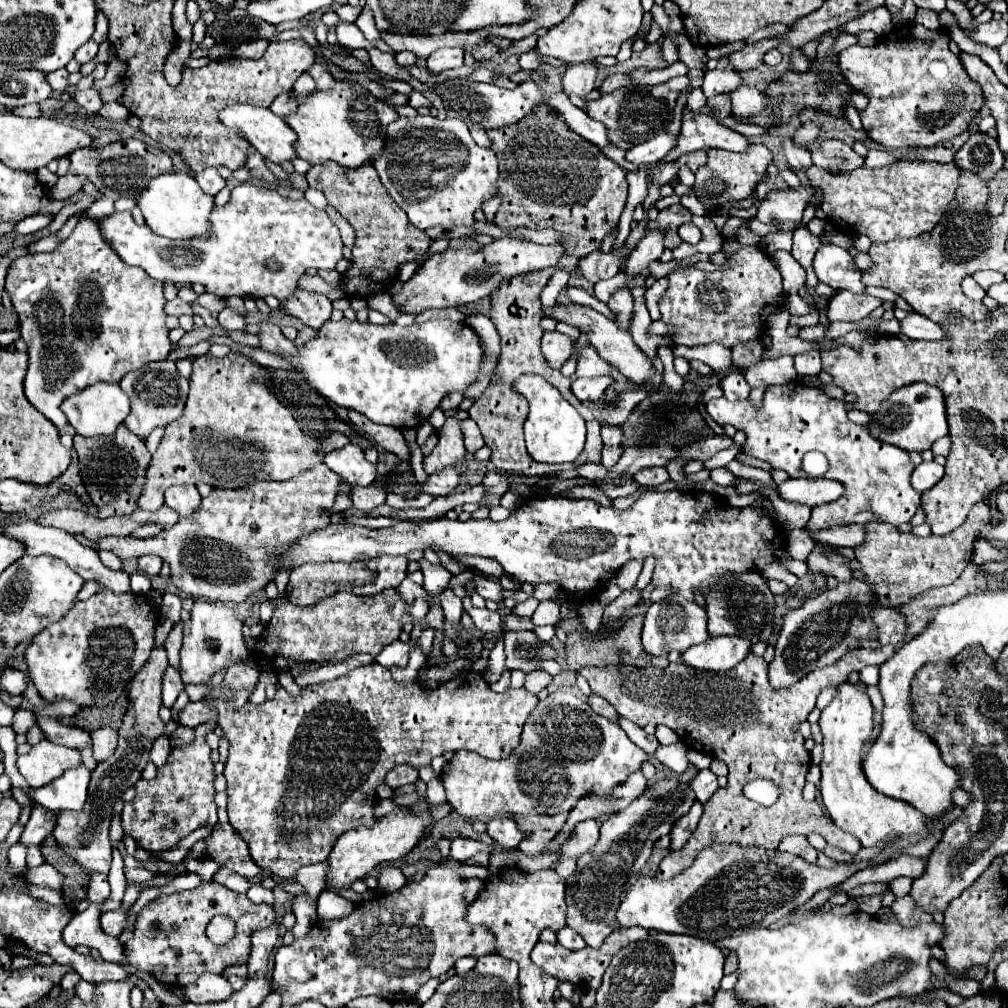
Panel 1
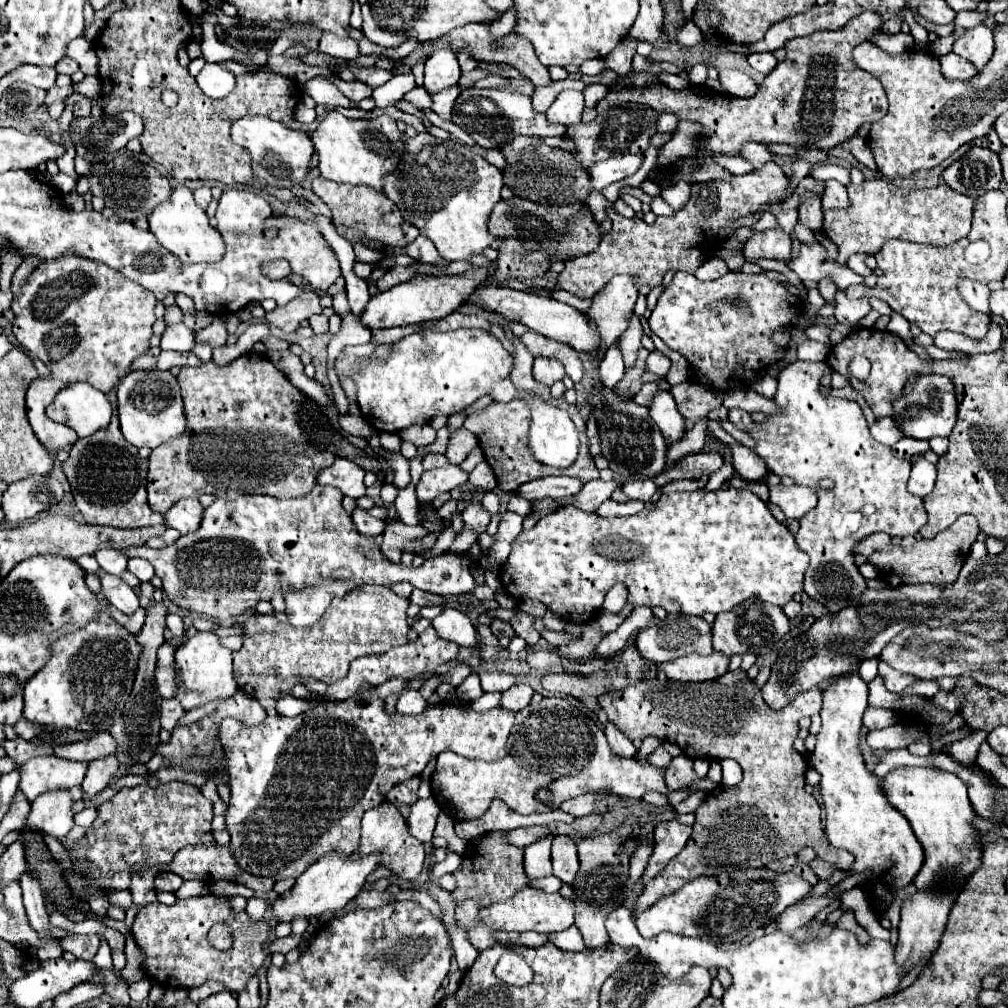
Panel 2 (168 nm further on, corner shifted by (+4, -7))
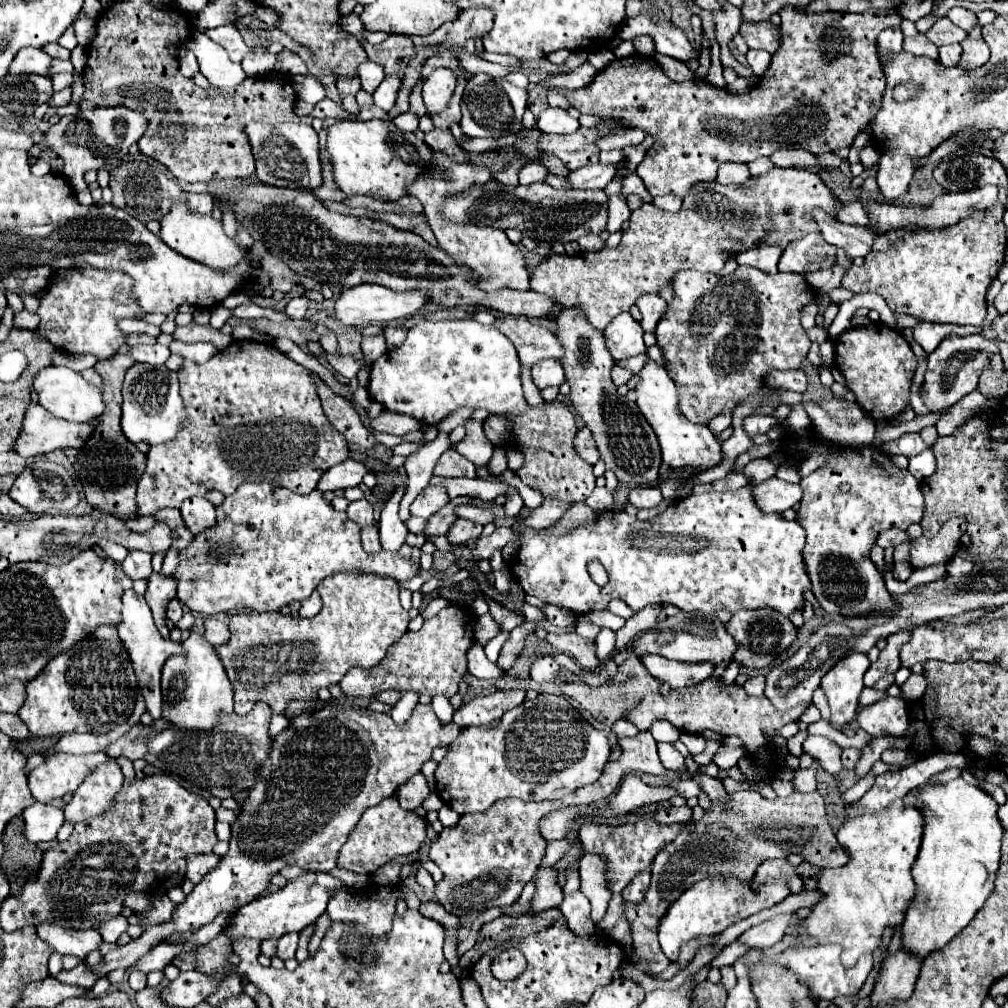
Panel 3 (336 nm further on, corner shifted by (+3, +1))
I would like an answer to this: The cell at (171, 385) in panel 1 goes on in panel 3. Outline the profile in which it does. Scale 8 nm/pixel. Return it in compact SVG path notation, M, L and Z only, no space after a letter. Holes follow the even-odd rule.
M136 363L130 367L122 387L122 431L132 443L146 441L150 445L166 443L176 437L184 427L186 409L178 391L178 373L170 371L166 365L146 365Z

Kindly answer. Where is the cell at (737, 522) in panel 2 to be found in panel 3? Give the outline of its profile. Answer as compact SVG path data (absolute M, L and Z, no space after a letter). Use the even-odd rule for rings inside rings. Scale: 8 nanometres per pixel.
M750 485L736 491L708 491L678 499L664 513L648 521L638 521L626 511L618 511L618 515L616 511L604 511L566 535L556 537L548 529L528 527L522 537L522 551L518 553L516 569L512 569L512 575L522 589L544 603L564 607L578 615L606 609L610 599L622 599L632 611L640 611L650 603L670 603L684 611L702 613L720 609L734 613L738 609L772 607L782 615L790 615L796 607L802 607L804 589L810 589L802 559L804 529L796 521L786 521L778 513L764 513L756 505ZM592 559L598 559L604 565L610 577L606 587L598 587L592 581L588 573L588 563Z

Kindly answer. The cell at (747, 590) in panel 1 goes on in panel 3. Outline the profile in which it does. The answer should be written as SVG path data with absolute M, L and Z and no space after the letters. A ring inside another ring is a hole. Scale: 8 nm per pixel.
M770 607L736 611L732 619L726 623L726 631L730 631L738 647L734 653L734 659L744 667L754 667L754 669L768 667L776 659L776 655L784 653L796 639L796 627L792 625L792 621Z

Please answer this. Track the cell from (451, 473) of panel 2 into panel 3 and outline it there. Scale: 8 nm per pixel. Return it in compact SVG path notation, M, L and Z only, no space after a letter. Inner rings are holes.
M428 485L410 505L410 513L422 519L428 519L434 515L434 511L442 509L448 503L448 493L444 485Z

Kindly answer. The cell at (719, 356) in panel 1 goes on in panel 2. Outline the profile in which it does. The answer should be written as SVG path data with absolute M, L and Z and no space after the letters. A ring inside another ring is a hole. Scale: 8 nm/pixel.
M651 351L647 363L649 363L649 371L655 373L655 375L659 375L659 377L665 377L667 371L669 371L669 365L671 365L669 357L661 355L659 351Z

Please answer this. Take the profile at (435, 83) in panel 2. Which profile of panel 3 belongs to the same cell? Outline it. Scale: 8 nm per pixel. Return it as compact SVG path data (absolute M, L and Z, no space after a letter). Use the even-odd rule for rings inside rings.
M438 67L434 69L426 79L424 79L424 89L422 89L422 97L424 97L424 105L428 111L440 111L442 107L446 107L446 103L450 101L452 93L456 87L456 73L448 67Z

